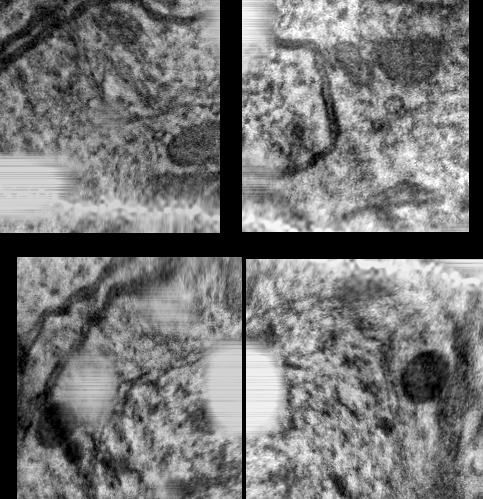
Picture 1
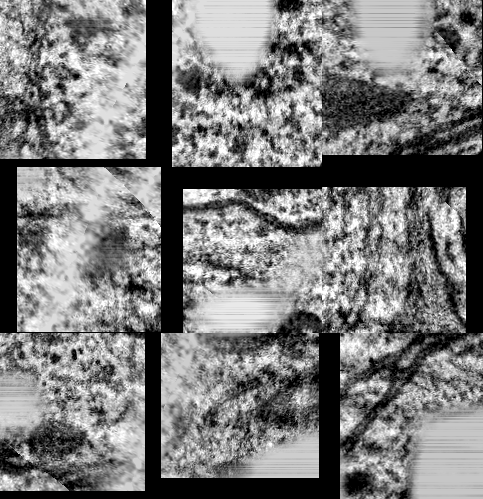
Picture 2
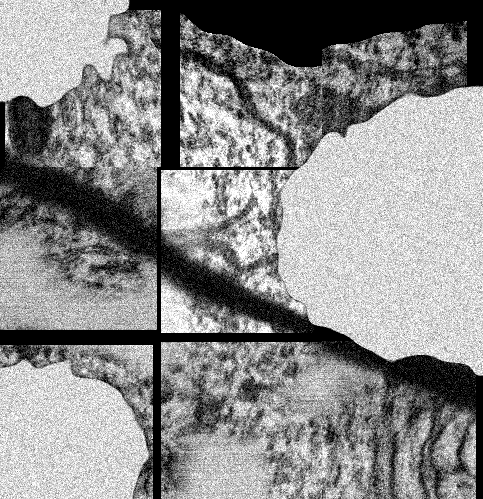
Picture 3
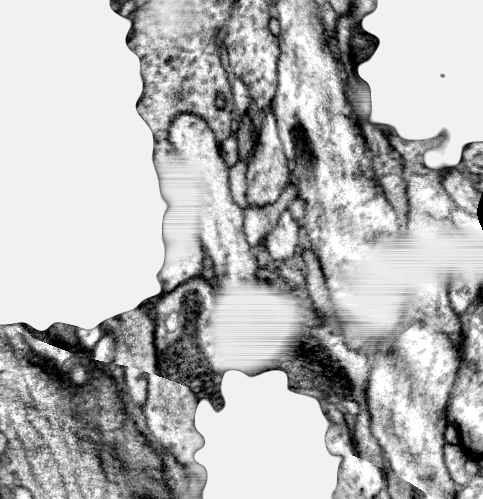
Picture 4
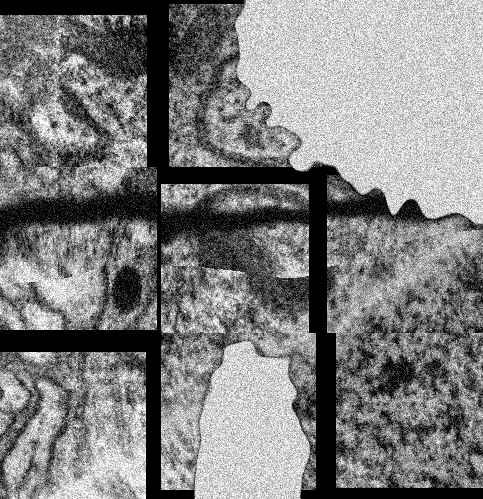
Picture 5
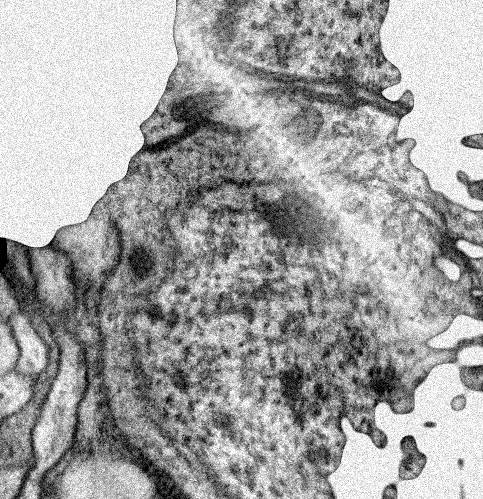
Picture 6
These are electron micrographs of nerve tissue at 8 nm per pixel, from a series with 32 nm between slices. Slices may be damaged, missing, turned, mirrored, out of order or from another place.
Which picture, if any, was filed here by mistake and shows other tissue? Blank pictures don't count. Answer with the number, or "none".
4

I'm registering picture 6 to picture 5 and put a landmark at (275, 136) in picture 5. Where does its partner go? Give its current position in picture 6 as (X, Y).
(300, 53)

